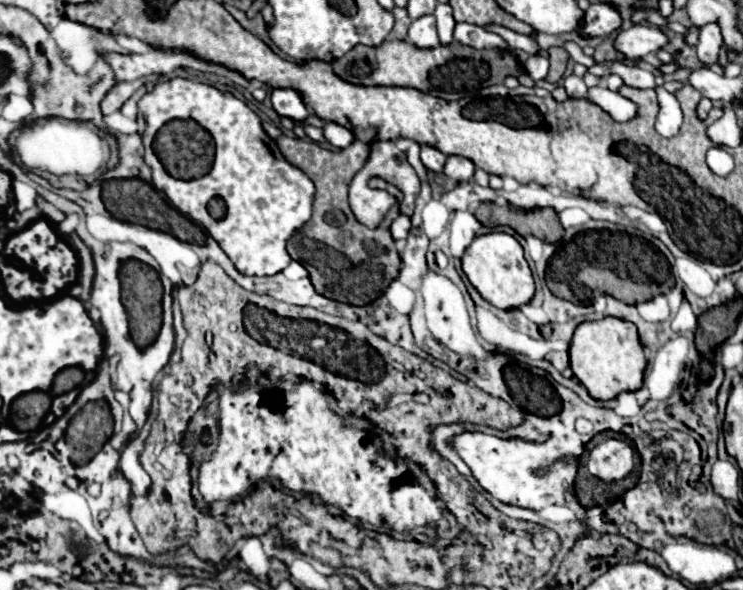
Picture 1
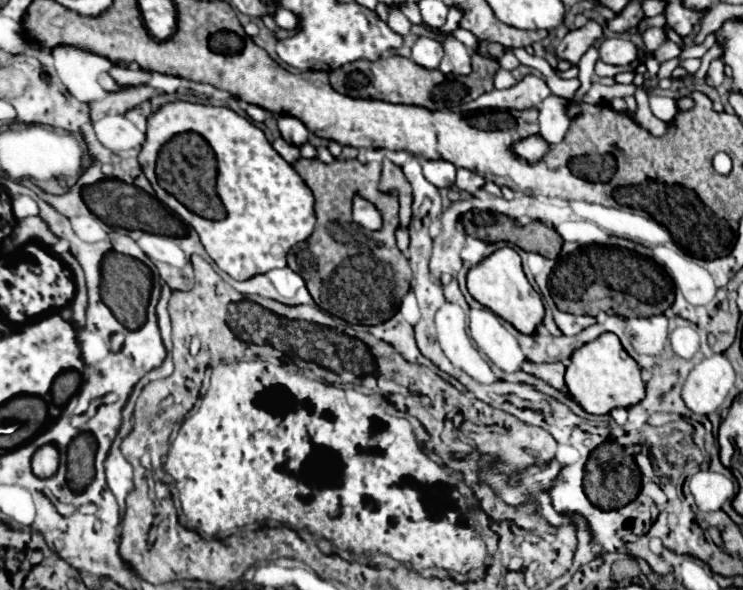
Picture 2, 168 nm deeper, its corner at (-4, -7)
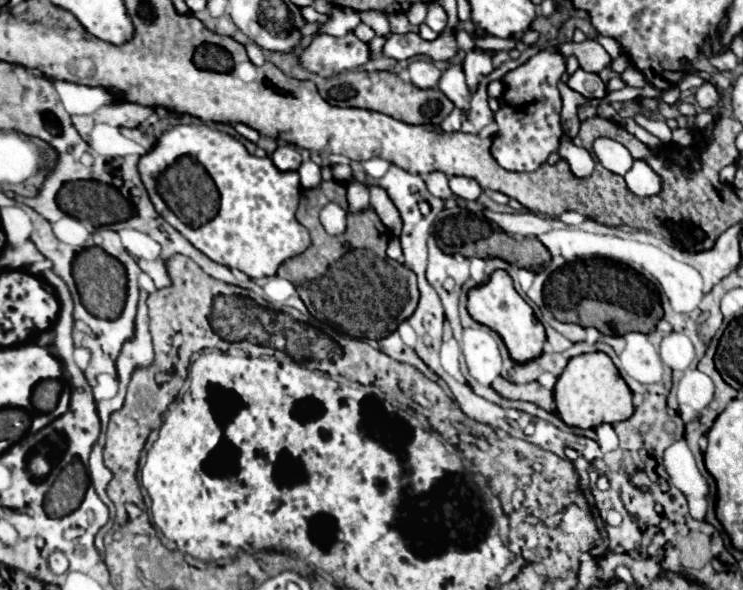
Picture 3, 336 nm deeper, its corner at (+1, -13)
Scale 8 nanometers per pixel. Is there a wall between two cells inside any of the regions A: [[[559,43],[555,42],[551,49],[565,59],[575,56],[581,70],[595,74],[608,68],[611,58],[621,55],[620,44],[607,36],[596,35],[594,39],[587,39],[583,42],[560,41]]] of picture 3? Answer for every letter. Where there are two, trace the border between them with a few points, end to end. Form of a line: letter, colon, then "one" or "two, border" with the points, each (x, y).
A: two, border (594, 38), (602, 48), (611, 57)

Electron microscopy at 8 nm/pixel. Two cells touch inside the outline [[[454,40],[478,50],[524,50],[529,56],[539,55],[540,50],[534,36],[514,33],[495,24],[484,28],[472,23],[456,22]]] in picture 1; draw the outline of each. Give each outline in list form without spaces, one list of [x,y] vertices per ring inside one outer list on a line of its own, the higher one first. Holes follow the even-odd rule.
[[[456,22],[454,40],[478,50],[510,50],[509,44],[503,37],[472,23]]]
[[[495,24],[487,25],[485,29],[491,30],[493,33],[497,33],[497,35],[503,37],[507,41],[507,44],[509,44],[510,50],[524,50],[529,56],[539,55],[540,46],[535,41],[534,36],[514,33],[510,29]]]

